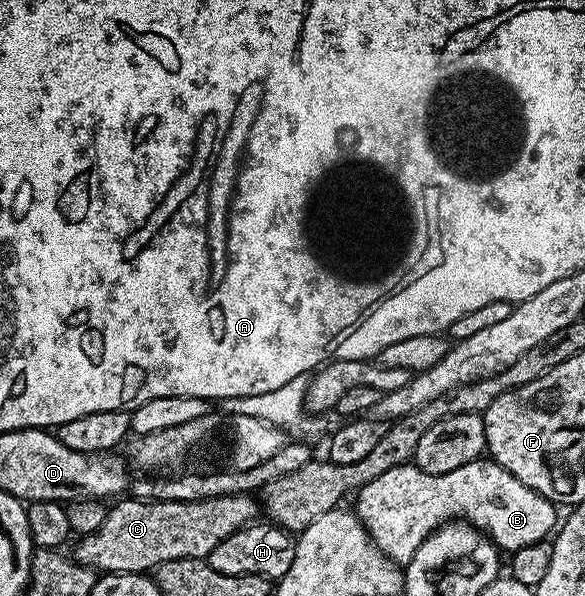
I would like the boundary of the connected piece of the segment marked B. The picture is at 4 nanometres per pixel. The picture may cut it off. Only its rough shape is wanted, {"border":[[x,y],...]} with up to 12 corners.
{"border":[[491,459],[414,463],[363,485],[354,512],[407,566],[468,522],[509,554],[545,540],[557,506]]}

